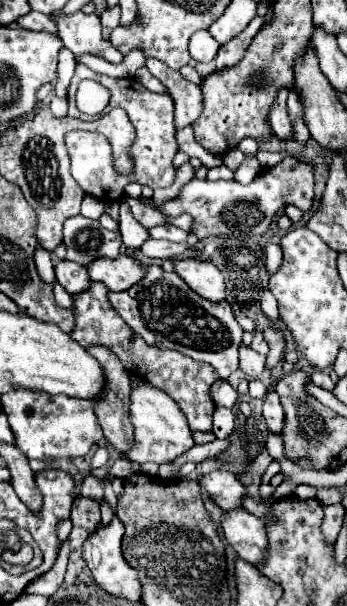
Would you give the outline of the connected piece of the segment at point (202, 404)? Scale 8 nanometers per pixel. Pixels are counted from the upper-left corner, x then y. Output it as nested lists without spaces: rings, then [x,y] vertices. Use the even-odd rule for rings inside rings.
[[[92,283],[90,289],[72,295],[74,329],[70,331],[70,337],[82,347],[88,347],[90,343],[110,347],[120,357],[124,369],[130,375],[142,377],[144,381],[160,387],[164,393],[168,393],[176,401],[180,411],[186,415],[192,431],[212,431],[214,403],[210,399],[208,387],[216,381],[216,373],[212,373],[212,369],[208,369],[206,365],[196,365],[196,361],[182,355],[180,351],[156,349],[146,345],[142,337],[136,337],[136,333],[132,333],[128,325],[124,325],[120,315],[108,305],[106,295],[108,295],[108,289],[106,285],[100,285],[100,283]]]

